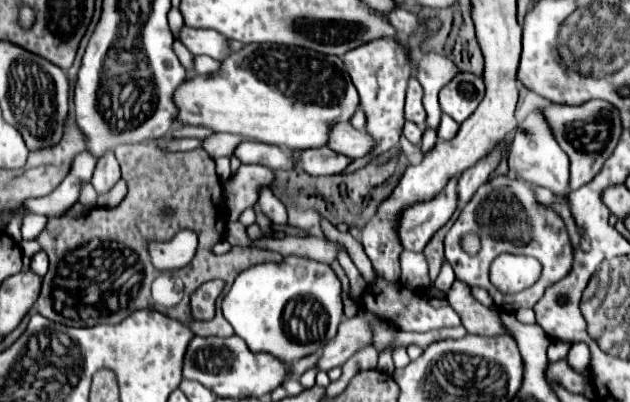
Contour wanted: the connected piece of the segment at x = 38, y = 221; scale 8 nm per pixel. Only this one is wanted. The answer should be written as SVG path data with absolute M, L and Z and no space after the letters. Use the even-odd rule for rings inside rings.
M27 215L23 219L23 225L21 225L21 235L23 235L23 241L29 241L29 239L37 239L37 235L47 227L47 217L41 217L41 215Z

